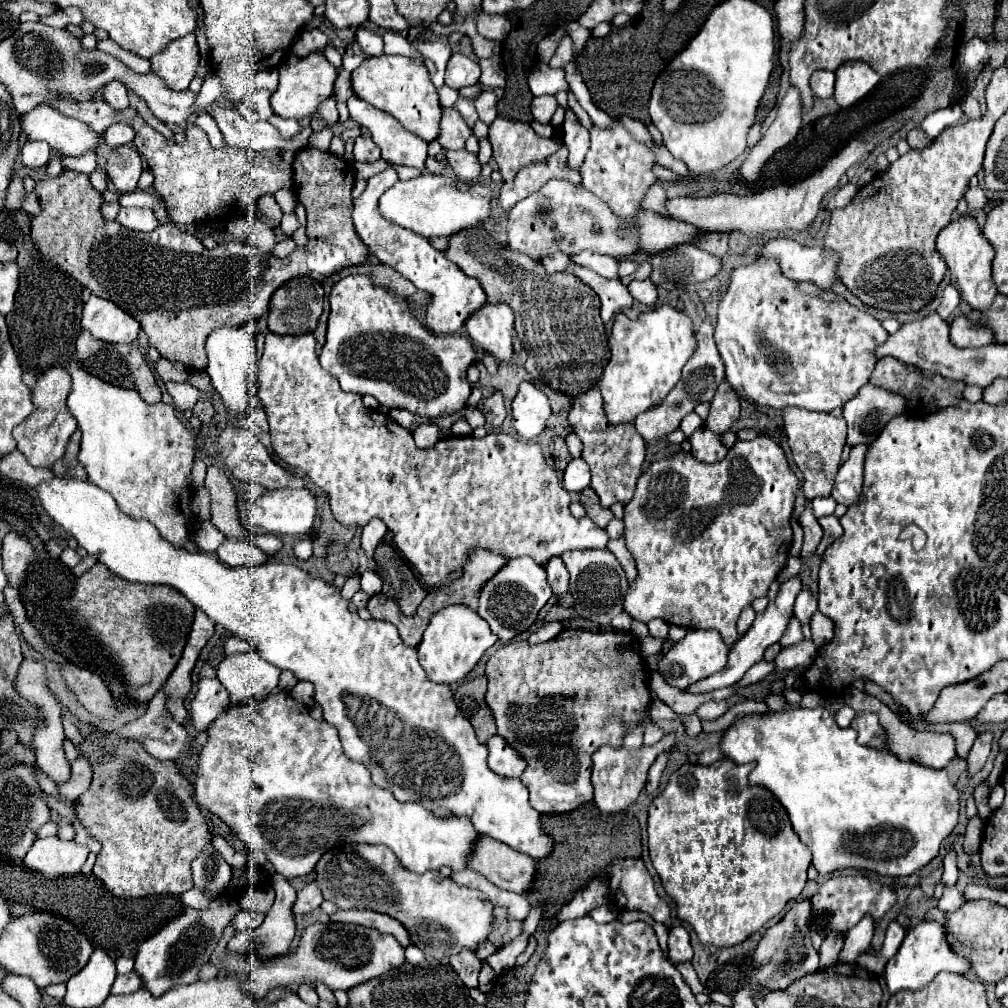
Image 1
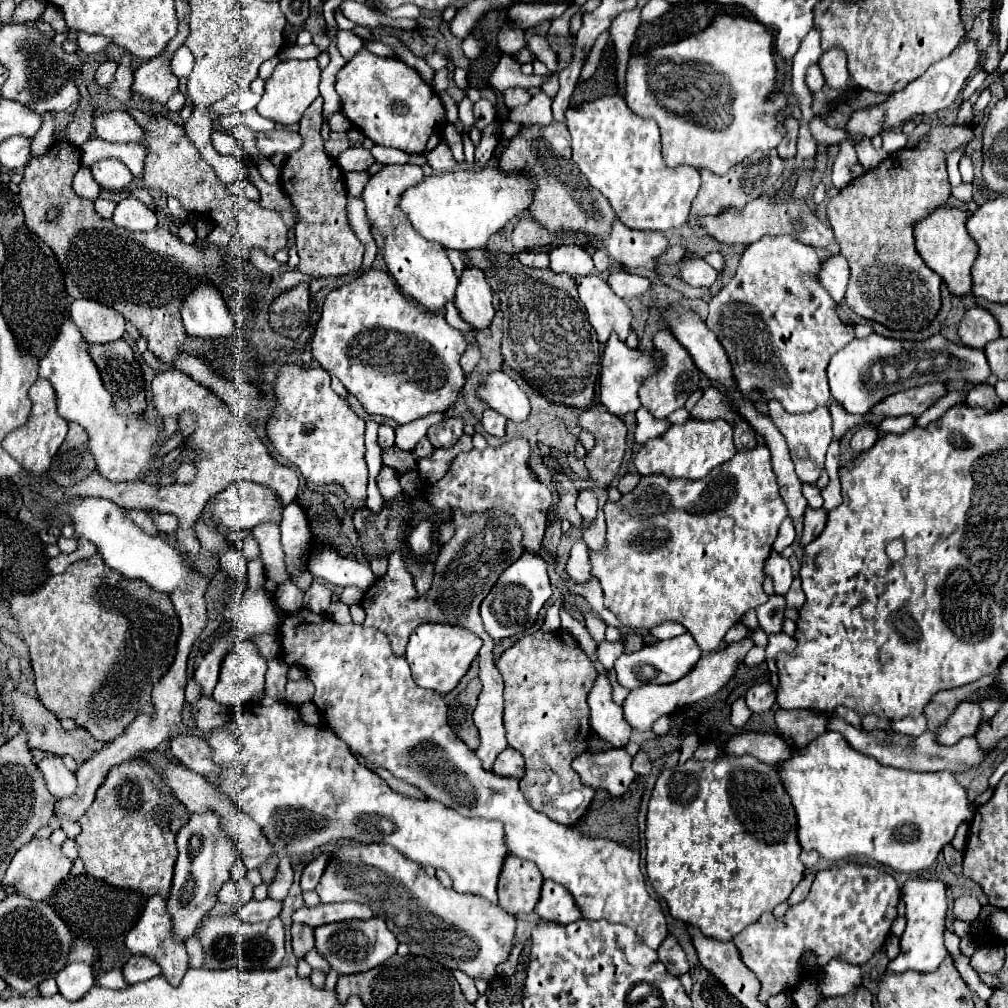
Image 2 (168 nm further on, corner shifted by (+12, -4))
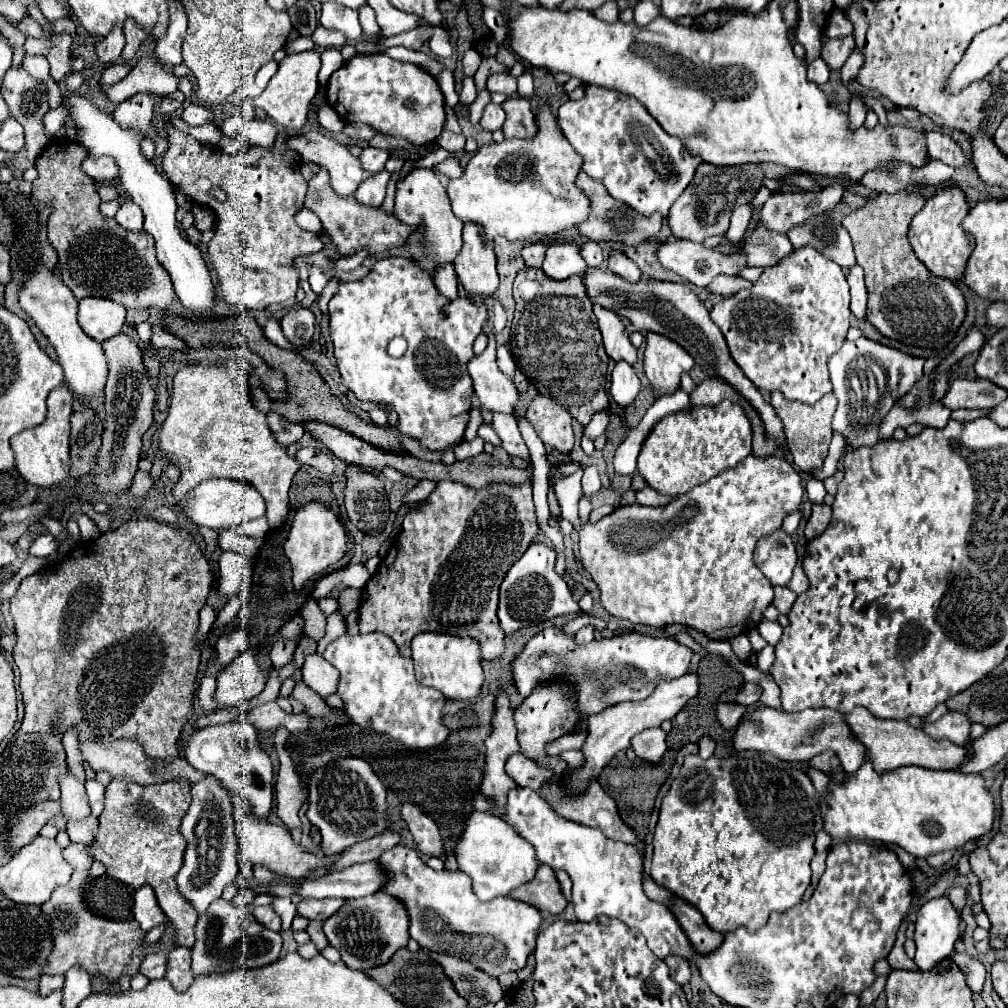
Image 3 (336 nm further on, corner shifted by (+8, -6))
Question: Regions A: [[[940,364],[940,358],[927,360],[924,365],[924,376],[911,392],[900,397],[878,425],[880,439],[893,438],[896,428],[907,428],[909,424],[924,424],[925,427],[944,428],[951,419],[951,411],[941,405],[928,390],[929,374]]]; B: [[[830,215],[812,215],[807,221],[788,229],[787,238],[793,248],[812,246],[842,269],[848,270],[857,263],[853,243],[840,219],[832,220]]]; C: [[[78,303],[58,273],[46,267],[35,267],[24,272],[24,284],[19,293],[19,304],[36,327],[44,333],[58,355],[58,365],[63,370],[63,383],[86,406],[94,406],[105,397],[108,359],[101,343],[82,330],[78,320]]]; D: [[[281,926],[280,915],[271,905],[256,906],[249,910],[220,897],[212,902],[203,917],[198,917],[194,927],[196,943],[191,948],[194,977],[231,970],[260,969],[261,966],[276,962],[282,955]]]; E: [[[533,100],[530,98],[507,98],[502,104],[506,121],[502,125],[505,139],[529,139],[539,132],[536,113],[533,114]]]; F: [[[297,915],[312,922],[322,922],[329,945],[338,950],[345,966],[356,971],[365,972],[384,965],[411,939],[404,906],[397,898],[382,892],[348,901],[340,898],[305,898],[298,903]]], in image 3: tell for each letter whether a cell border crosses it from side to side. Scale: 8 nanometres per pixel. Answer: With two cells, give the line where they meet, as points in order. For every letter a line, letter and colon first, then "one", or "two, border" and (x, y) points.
A: one
B: one
C: one
D: two, border (251, 910), (252, 916), (258, 922), (278, 933)
E: one
F: two, border (347, 901), (341, 908), (322, 922)

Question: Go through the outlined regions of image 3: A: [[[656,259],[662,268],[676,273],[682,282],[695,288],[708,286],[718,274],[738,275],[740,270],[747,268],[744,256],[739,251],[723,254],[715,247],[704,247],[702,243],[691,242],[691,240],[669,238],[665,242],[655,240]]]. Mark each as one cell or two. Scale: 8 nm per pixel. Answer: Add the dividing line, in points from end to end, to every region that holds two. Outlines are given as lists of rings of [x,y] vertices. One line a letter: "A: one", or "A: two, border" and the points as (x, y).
A: one

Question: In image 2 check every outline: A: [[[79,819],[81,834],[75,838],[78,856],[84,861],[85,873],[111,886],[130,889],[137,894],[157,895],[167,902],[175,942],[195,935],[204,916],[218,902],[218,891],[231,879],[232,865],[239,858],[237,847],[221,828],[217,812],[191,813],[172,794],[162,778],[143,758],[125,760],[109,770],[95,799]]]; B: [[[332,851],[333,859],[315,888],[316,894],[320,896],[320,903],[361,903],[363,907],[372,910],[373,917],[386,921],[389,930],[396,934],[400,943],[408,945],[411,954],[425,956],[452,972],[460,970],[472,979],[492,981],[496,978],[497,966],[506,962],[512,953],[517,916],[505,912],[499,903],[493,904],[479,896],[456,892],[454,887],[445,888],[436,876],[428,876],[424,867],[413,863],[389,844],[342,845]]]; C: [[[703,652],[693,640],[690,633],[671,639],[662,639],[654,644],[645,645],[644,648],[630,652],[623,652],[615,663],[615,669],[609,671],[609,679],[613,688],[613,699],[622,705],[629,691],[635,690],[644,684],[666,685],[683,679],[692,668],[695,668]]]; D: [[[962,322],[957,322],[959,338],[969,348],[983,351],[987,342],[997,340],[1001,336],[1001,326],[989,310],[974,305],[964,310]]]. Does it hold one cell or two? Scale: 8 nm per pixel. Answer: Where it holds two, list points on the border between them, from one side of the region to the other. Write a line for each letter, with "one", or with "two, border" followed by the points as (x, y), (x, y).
A: two, border (191, 813), (175, 836), (177, 855), (173, 865), (173, 874), (166, 900)
B: one
C: two, border (614, 670), (615, 680), (628, 691)
D: one

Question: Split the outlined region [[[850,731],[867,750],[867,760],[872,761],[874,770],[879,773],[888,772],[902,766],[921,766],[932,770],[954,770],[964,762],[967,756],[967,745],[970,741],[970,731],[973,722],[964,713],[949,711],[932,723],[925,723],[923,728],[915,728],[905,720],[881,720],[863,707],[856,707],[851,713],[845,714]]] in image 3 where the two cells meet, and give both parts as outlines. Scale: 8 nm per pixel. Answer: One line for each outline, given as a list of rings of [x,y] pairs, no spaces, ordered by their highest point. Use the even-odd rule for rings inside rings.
[[[856,707],[853,712],[845,714],[845,719],[855,738],[864,744],[867,760],[872,761],[874,770],[879,773],[911,765],[932,770],[954,770],[967,756],[967,747],[935,740],[923,728],[915,728],[905,720],[881,720],[863,707]]]
[[[949,711],[932,723],[925,723],[924,732],[935,740],[950,741],[956,746],[967,747],[973,722],[964,713]]]

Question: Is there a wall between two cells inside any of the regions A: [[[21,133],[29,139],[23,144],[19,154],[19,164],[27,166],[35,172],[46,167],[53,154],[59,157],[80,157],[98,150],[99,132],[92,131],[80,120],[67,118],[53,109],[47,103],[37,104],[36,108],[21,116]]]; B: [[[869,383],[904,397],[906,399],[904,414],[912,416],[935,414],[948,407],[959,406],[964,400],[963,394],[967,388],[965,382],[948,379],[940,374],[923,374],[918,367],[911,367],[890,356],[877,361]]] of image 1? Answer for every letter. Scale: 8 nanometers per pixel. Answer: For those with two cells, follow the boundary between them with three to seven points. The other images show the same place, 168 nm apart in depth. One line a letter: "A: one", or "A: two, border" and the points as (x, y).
A: two, border (29, 141), (43, 140), (49, 146), (52, 154)
B: one

